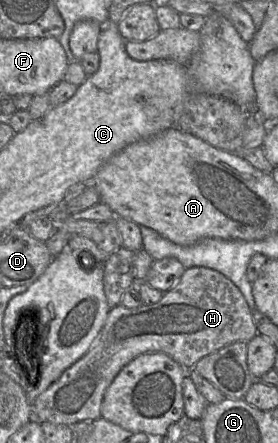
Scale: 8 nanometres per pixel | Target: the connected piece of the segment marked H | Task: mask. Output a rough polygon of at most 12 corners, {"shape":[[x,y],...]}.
{"shape":[[185,269],[154,304],[110,308],[93,346],[32,402],[41,422],[101,417],[137,356],[190,370],[258,333],[222,273]]}

